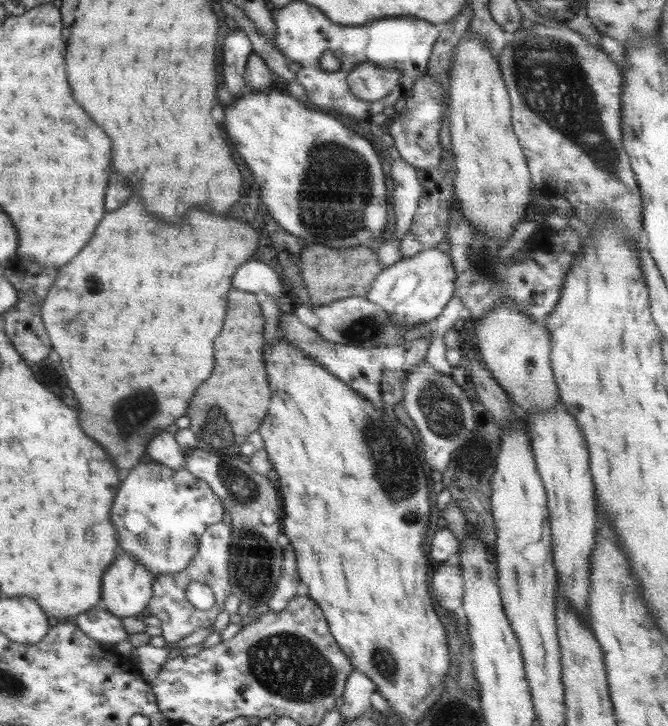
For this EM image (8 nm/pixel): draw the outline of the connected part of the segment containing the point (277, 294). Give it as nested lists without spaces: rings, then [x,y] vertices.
[[[259,261],[242,264],[232,275],[232,289],[259,295],[272,295],[276,300],[286,294],[282,279],[273,269]]]

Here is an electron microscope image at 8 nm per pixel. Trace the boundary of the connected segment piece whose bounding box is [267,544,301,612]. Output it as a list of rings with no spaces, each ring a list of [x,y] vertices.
[[[288,544],[283,547],[281,575],[278,579],[274,594],[267,603],[269,610],[272,612],[284,610],[290,601],[297,596],[300,581],[299,574],[297,573],[297,560],[294,554],[294,548]]]

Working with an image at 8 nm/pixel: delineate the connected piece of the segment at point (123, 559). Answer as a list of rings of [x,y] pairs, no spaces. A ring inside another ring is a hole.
[[[119,551],[102,577],[101,599],[116,617],[136,617],[145,611],[153,595],[154,576],[133,556]]]

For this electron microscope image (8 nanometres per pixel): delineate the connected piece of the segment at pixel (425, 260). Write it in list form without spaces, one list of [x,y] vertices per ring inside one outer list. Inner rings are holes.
[[[438,247],[422,249],[414,258],[402,258],[382,270],[365,294],[371,303],[382,307],[395,320],[397,329],[408,331],[411,326],[434,320],[456,294],[456,271],[448,254]]]

